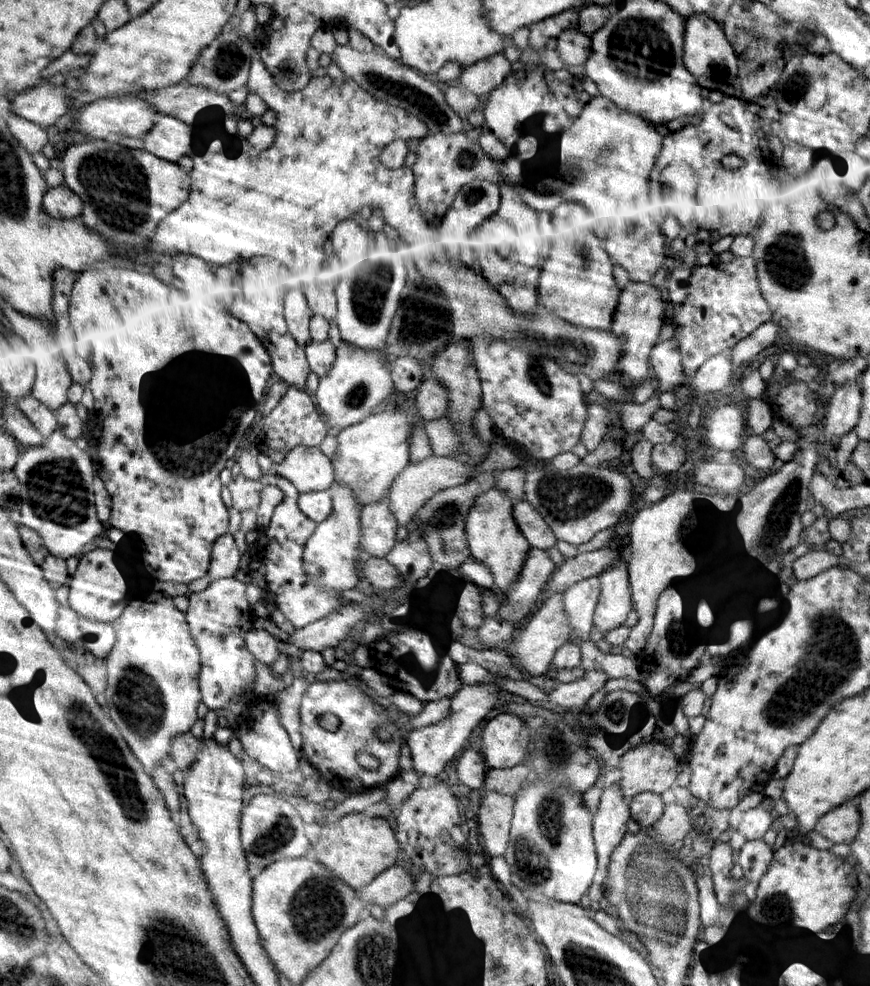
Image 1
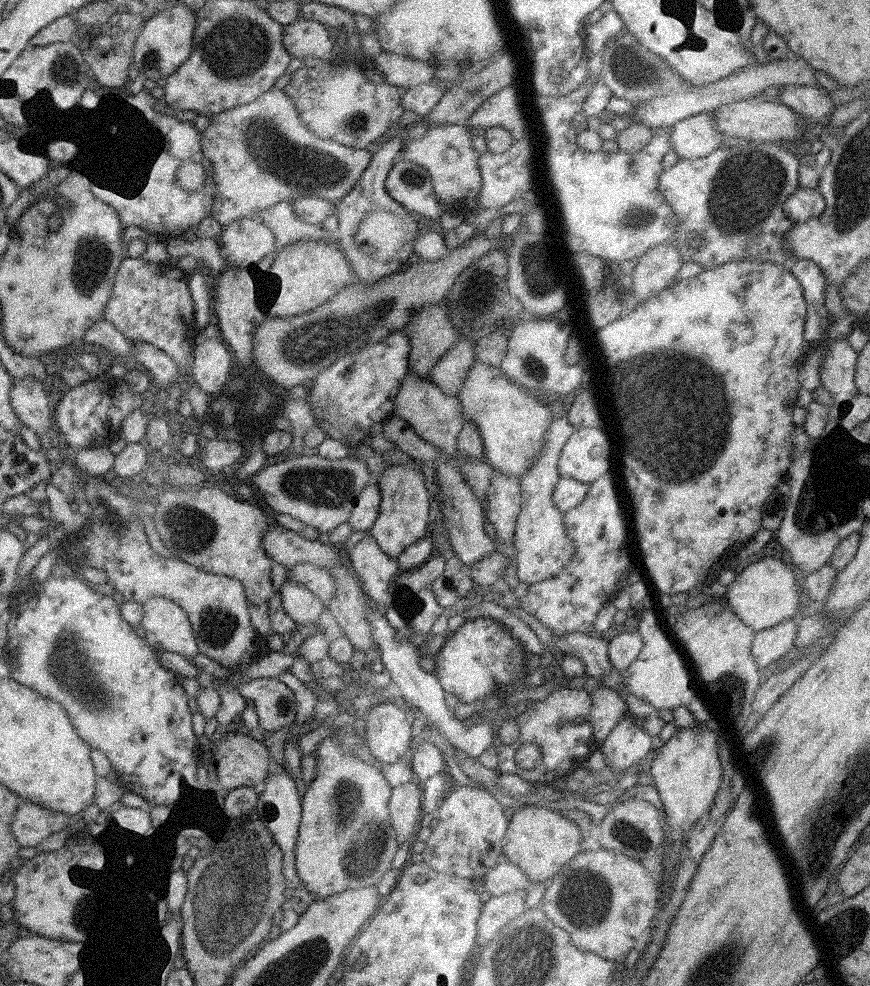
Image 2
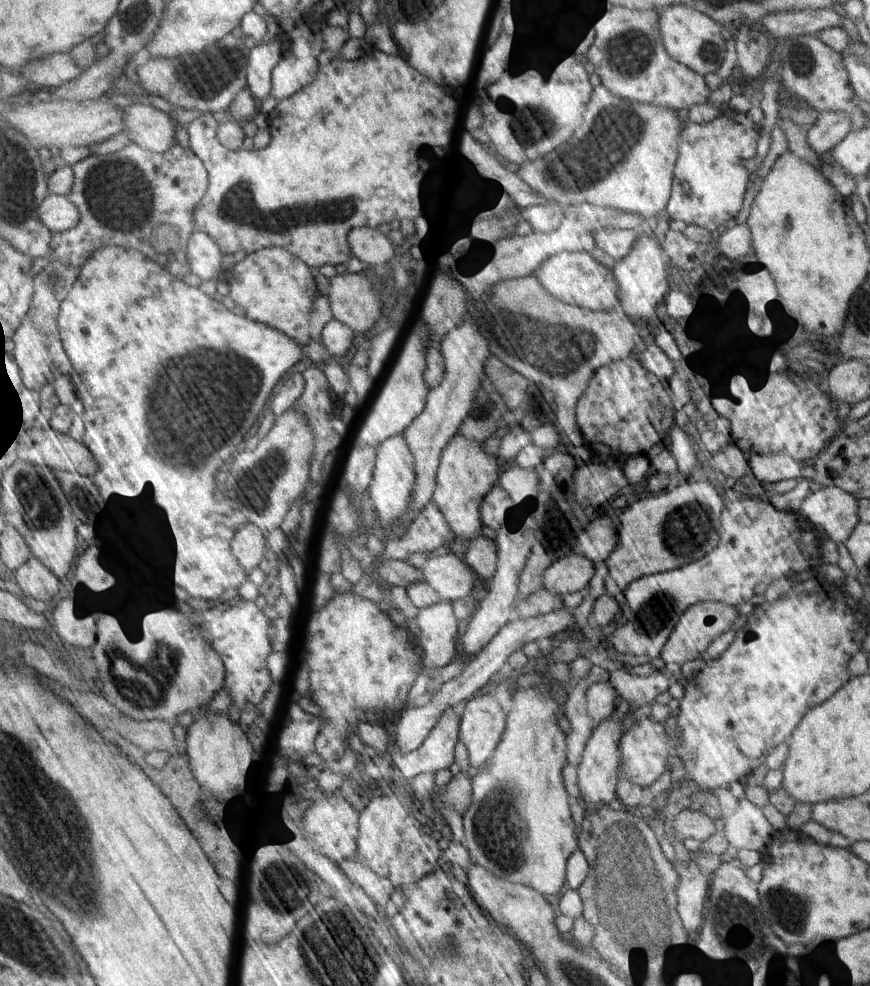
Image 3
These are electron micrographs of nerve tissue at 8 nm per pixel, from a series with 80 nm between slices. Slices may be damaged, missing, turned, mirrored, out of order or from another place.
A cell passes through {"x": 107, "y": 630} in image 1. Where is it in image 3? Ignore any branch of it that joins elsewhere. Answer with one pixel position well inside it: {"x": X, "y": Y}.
{"x": 78, "y": 628}

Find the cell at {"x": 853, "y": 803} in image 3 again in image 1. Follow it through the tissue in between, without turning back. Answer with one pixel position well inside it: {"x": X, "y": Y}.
{"x": 839, "y": 824}

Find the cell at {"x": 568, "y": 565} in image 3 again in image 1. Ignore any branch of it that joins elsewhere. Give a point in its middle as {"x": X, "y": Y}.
{"x": 581, "y": 600}

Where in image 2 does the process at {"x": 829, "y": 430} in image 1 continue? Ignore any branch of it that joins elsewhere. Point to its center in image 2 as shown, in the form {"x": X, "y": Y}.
{"x": 28, "y": 400}

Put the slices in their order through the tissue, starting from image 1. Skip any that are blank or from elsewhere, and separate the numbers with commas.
1, 2, 3

